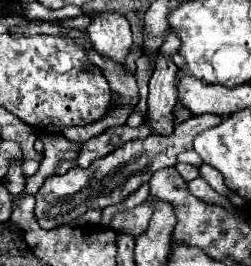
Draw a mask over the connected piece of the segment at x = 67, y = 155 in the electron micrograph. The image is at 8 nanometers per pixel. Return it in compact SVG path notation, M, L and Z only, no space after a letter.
M42 135L40 137L44 143L44 161L40 163L40 169L30 181L26 181L26 195L38 193L38 189L44 185L46 177L54 177L58 173L58 167L62 161L72 161L76 159L76 153L80 149L80 143L72 143L62 135Z

